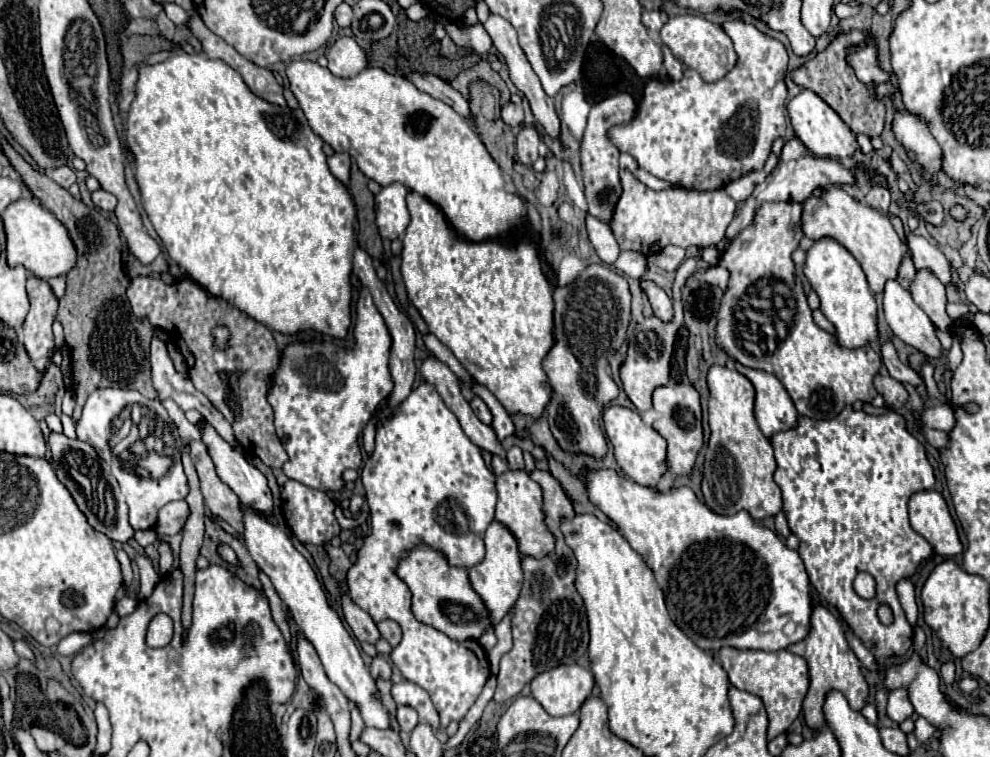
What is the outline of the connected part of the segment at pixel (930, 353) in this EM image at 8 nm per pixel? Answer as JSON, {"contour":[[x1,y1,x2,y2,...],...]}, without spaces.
{"contour":[[889,280,883,292,883,310,885,318,905,344,923,352,931,360,939,360,943,346,937,338,937,330,929,316,913,302,911,294,899,286,899,282]]}

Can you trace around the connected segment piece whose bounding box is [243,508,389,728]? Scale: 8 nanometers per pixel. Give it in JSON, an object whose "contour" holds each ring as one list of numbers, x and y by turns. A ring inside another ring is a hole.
{"contour":[[245,508,243,540,245,540,247,550,253,556,255,564,271,578,279,598,291,610,293,620,299,626,299,630,315,646,315,650,321,658,321,664,327,672,327,678,333,684,337,684,341,688,341,692,361,708,361,716,363,716,367,726,389,728,389,714,383,708,383,704,379,700,373,700,373,696,371,696,377,686,375,686,373,676,365,668,363,658,359,656,359,650,357,650,353,638,345,630,345,626,343,626,341,618,337,616,337,612,327,604,327,596,325,596,313,568,295,550,295,546,291,544,291,540,287,538,283,528,279,526,279,522,275,518,265,518,265,516]]}

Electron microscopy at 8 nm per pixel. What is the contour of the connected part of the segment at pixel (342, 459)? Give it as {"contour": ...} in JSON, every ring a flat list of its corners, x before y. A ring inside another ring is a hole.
{"contour":[[363,288,357,300,353,350,341,350,327,342,311,340,307,344,291,344,281,354,269,402,275,410,277,436,289,456,283,472,291,480,325,492,343,488,343,470,357,470,363,460,357,436,367,426,377,406,389,396,391,388,389,330,369,290],[345,422,349,422,349,426,345,426]]}

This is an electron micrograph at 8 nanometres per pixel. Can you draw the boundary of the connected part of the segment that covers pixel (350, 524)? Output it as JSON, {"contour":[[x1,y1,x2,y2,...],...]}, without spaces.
{"contour":[[336,507,335,517,341,526,341,529,352,529,366,522,369,512,360,512,356,518,347,518,344,516,342,509]]}

